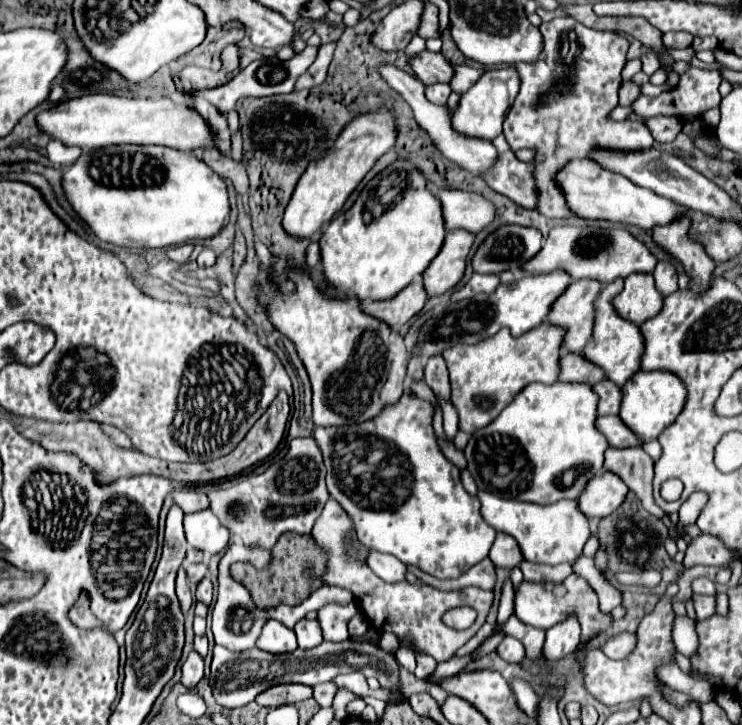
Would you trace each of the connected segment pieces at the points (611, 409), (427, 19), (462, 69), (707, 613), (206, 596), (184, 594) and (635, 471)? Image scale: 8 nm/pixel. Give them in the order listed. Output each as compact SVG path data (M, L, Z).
M602 380L600 384L594 386L594 392L600 396L598 402L598 414L618 414L620 412L620 402L622 402L622 390L612 384L612 380Z
M424 2L424 12L416 34L422 38L438 38L438 8L432 2Z
M452 64L454 68L454 76L450 80L450 86L454 92L460 92L464 94L482 74L482 70L476 70L476 68L470 68L470 66L458 66L458 64Z
M693 594L692 600L694 603L694 609L698 621L705 620L715 614L715 596L710 596L706 598L706 595Z
M204 578L198 584L198 588L196 588L196 600L204 602L204 604L212 602L212 582L210 582L210 578Z
M184 568L178 570L178 576L176 576L176 596L180 600L180 608L182 612L186 614L192 606L192 592L190 592L190 586L188 586L188 576L184 572Z
M638 446L638 448L608 448L604 470L614 472L624 480L624 484L640 498L642 506L662 518L664 512L656 506L652 498L652 476L654 476L654 460Z

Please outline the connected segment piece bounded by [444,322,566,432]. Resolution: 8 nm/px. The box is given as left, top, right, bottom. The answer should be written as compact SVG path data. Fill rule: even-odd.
M544 322L518 338L514 338L508 328L502 328L496 336L490 336L480 344L454 344L448 348L444 360L450 370L450 400L458 410L460 430L476 432L478 428L488 426L502 408L506 408L532 382L558 382L558 360L564 334L566 328Z

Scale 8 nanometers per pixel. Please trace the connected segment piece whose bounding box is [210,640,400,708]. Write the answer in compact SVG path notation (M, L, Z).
M322 642L320 646L312 650L294 650L290 654L270 654L262 652L258 648L252 648L248 652L230 652L224 646L214 646L214 658L212 658L212 674L210 674L210 686L214 700L222 708L240 708L250 704L260 692L276 686L276 684L288 684L298 682L306 686L316 686L320 682L328 682L338 674L338 668L350 668L358 670L366 676L374 676L380 680L380 686L384 688L400 688L398 678L398 662L392 654L380 650L376 644L360 644L360 642Z

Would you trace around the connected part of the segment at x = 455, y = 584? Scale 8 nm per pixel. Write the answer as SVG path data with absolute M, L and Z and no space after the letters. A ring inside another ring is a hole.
M490 558L472 566L464 576L460 576L456 580L436 580L434 576L428 576L426 572L420 572L420 568L412 568L412 566L408 566L408 570L412 574L416 574L422 582L426 582L434 588L440 588L440 590L456 590L456 588L466 588L466 586L478 586L478 588L484 588L484 590L492 590L494 580L496 580L494 564L492 564Z

